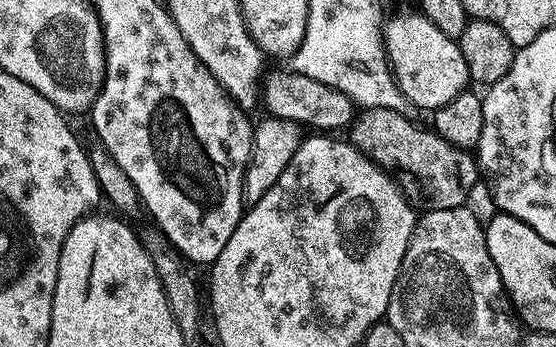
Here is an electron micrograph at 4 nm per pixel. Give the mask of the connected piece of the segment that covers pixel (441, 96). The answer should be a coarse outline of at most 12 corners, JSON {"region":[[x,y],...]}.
{"region":[[426,16],[388,21],[391,70],[414,109],[470,87],[460,43]]}

